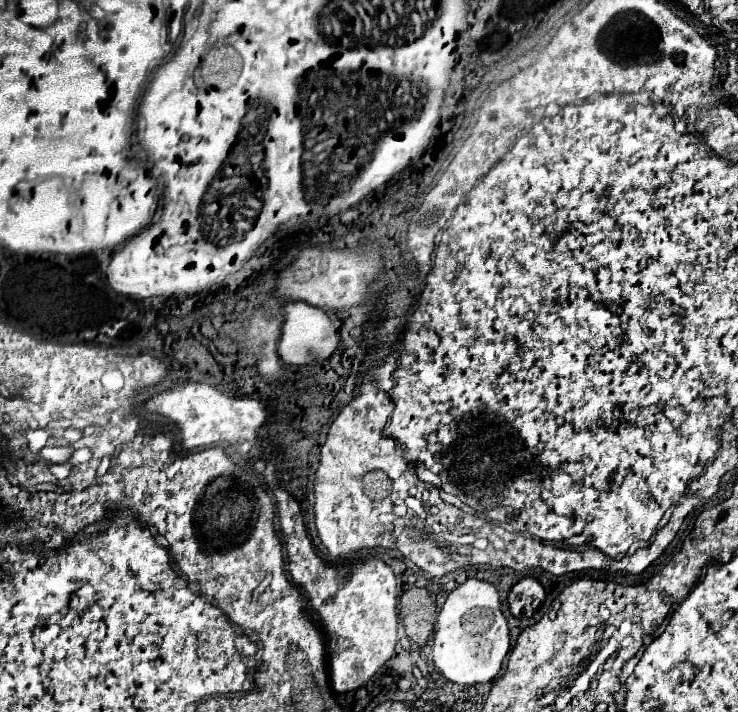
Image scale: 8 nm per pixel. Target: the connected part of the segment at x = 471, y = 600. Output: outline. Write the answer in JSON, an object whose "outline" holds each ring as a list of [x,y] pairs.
{"outline":[[[469,578],[467,582],[459,584],[447,596],[433,628],[431,656],[439,672],[455,684],[473,686],[479,682],[489,682],[499,674],[507,650],[509,628],[501,612],[501,602],[495,586],[477,578]]]}

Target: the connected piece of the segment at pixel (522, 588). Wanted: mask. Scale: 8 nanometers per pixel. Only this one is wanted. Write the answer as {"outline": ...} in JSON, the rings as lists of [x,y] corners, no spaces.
{"outline":[[[523,578],[509,592],[509,612],[517,618],[529,618],[543,600],[543,586],[535,578]]]}

